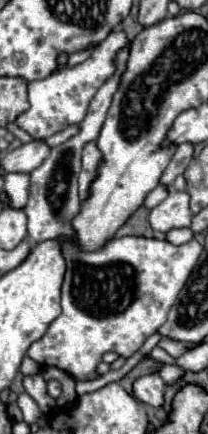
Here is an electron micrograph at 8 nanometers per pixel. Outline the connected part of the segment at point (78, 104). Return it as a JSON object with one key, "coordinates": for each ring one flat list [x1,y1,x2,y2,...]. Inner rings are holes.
{"coordinates":[[114,29,92,53,90,57,76,65,76,67,66,67,66,57,60,57,60,65,58,69,42,79,42,81,34,81,34,83,28,83,28,103,30,103,30,109,24,111,22,115,16,117,16,125,20,129,24,129,30,137,50,137,70,125,78,125,86,111,88,111,88,105,92,101,92,97,96,95,98,87,110,79,116,71,116,53,120,49,124,49,128,45,128,37,122,29]]}

